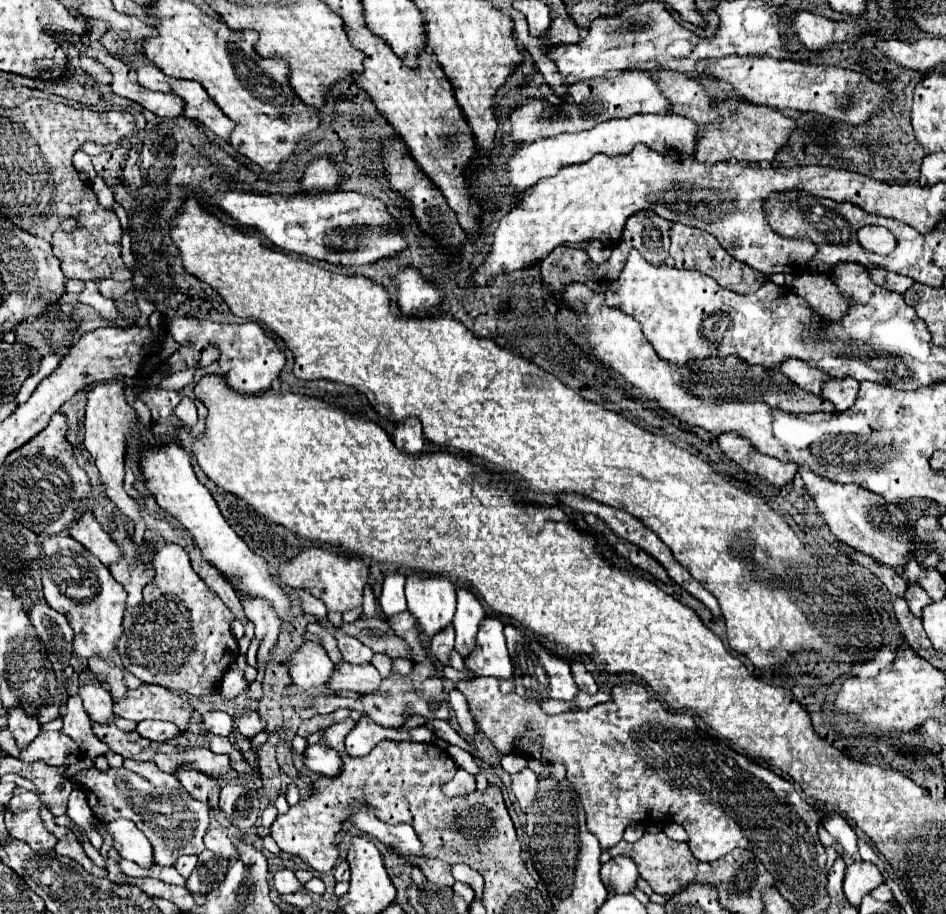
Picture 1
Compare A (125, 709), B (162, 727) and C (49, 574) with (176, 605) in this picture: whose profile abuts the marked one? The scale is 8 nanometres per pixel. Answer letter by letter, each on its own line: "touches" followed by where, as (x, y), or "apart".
A: touches (166, 688)
B: apart
C: touches (122, 633)

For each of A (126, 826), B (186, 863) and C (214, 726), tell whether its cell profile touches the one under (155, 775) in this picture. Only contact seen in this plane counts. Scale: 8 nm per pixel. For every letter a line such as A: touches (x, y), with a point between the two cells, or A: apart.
A: apart
B: apart
C: apart

